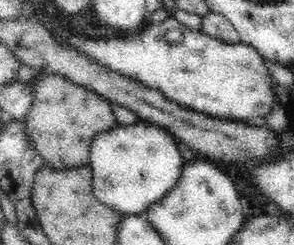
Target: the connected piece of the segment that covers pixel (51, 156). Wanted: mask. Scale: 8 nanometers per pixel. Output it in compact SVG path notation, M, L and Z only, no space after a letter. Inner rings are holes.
M51 73L41 79L31 80L29 86L33 101L23 122L27 125L27 142L31 142L33 150L41 156L45 166L55 170L89 166L94 139L119 125L110 102L61 74Z

